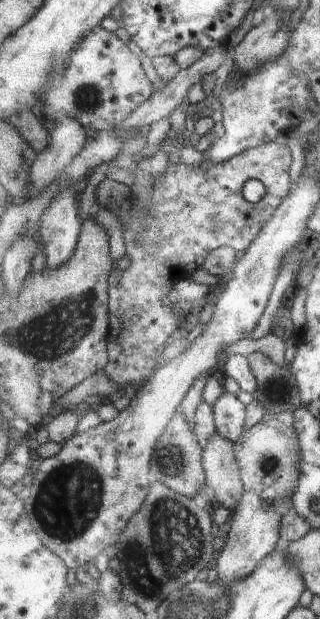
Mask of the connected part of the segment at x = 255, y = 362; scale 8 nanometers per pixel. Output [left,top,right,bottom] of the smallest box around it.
[249,351,303,418]

